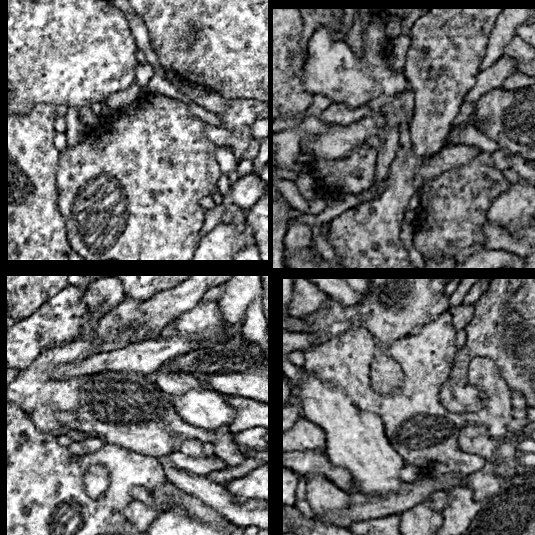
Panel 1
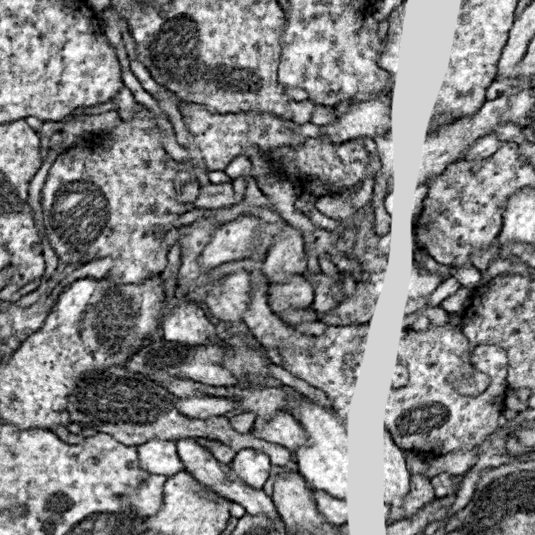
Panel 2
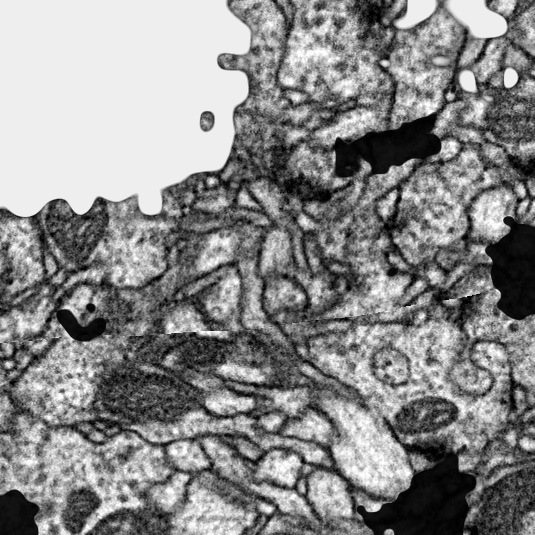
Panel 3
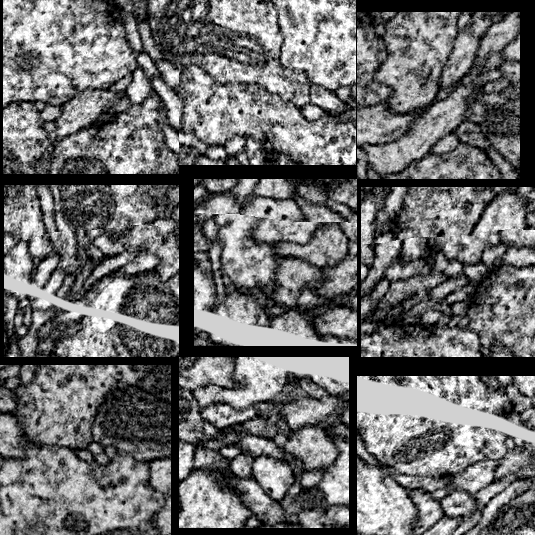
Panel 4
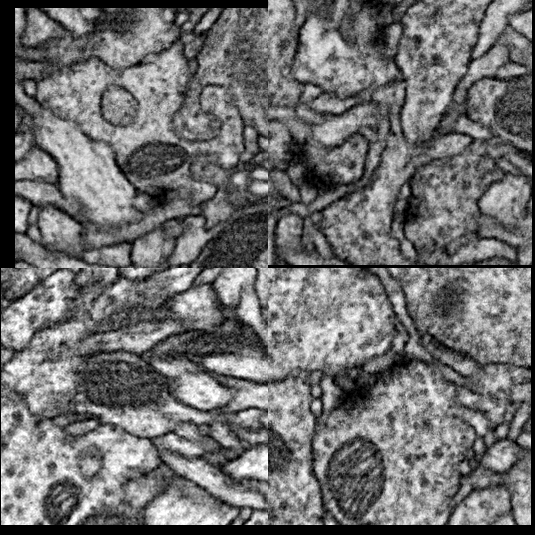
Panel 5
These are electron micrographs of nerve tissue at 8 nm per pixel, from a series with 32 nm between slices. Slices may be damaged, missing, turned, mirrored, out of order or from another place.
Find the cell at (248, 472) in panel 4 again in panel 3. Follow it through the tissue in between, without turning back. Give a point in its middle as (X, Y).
(249, 451)

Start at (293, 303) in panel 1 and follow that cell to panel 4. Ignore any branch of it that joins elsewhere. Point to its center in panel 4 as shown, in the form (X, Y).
(338, 281)

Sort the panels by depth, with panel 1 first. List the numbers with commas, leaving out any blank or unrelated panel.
1, 5, 3, 2, 4

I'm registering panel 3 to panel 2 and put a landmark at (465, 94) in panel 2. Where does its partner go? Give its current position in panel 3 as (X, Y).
(426, 96)

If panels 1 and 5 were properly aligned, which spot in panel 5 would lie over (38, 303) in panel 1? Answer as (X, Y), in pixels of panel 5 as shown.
(32, 284)

